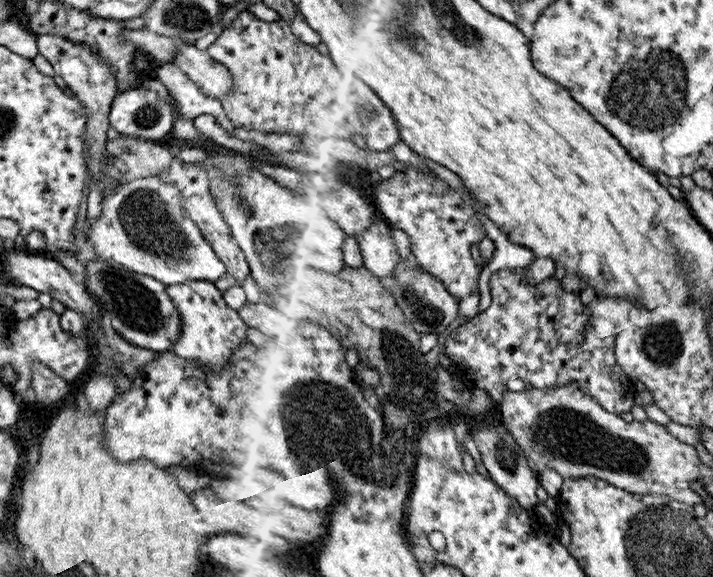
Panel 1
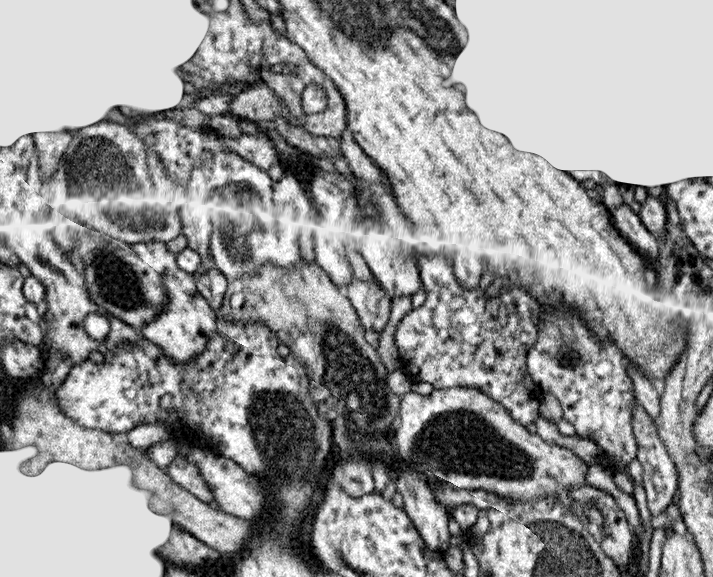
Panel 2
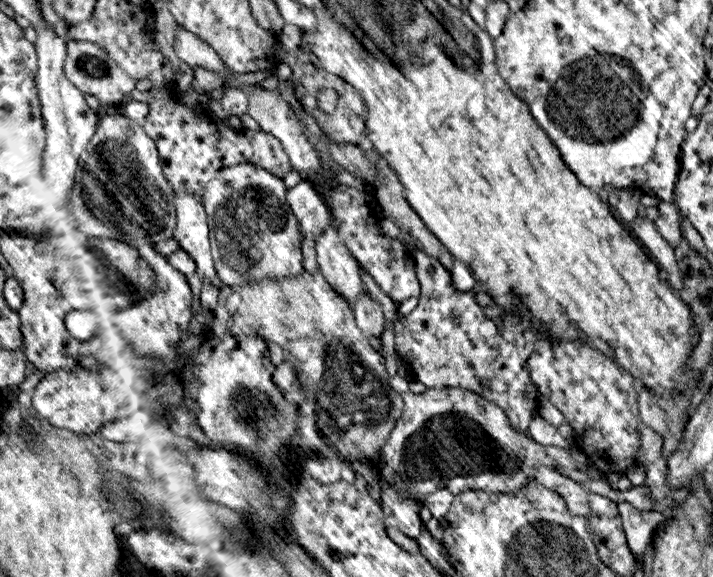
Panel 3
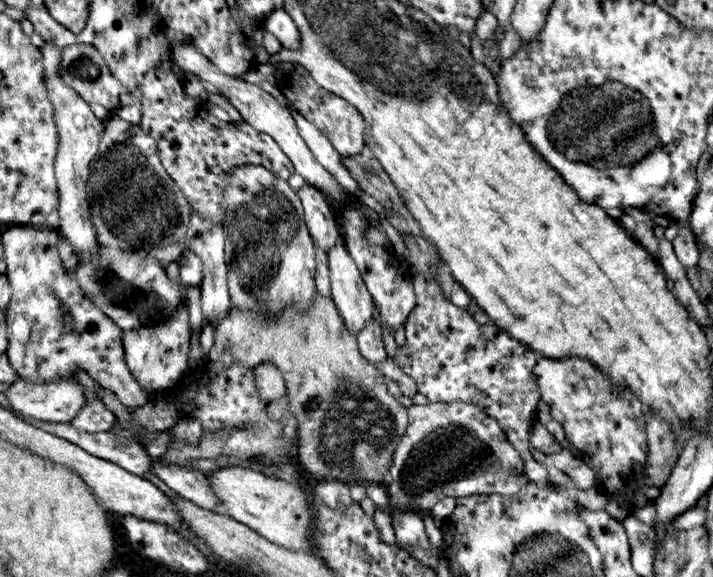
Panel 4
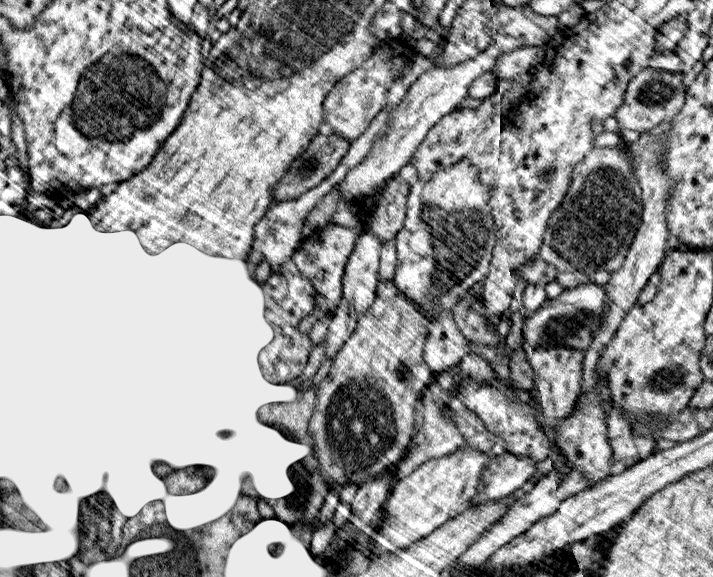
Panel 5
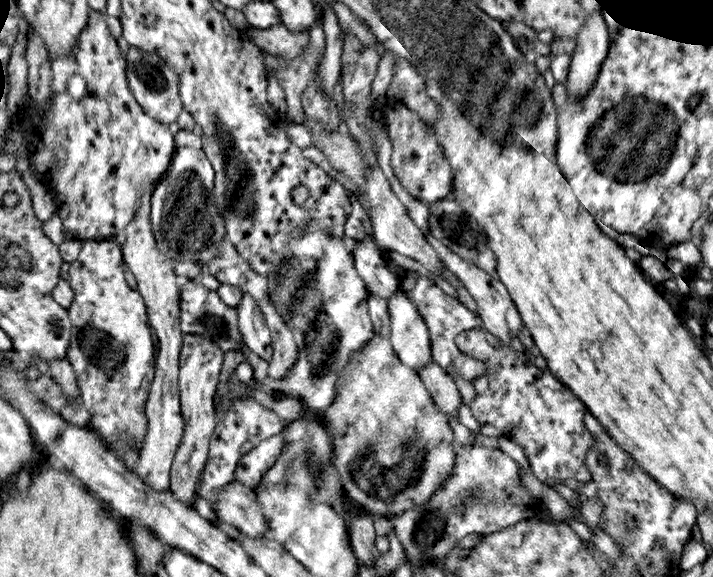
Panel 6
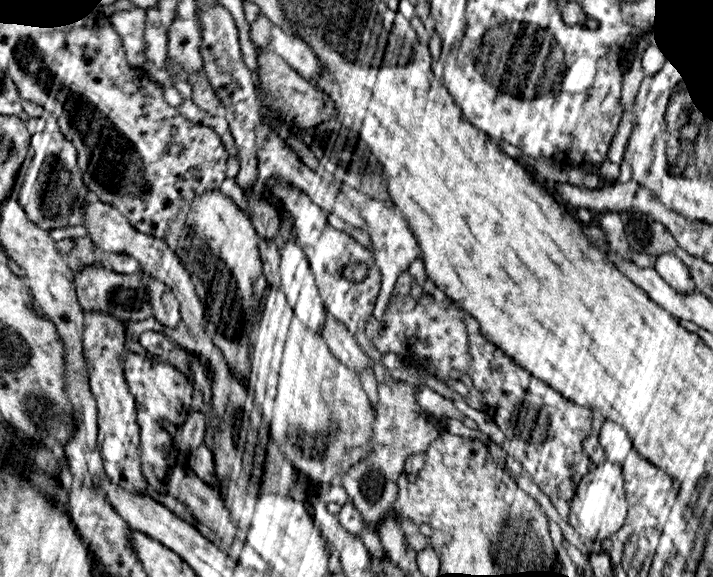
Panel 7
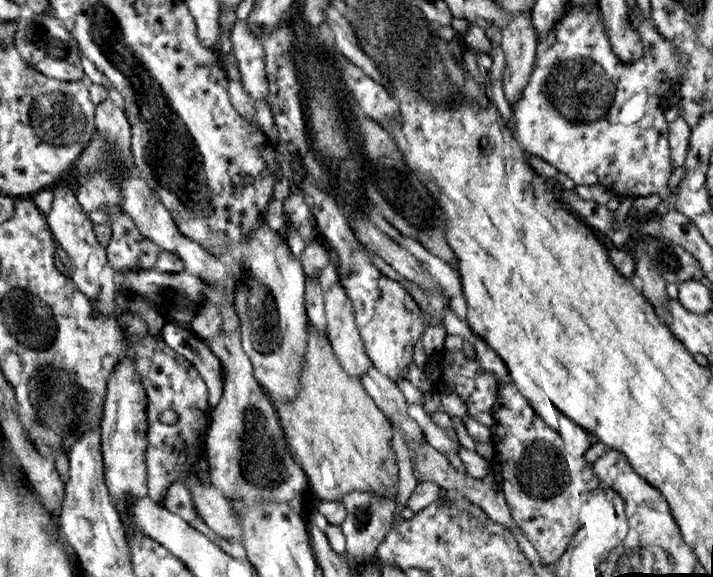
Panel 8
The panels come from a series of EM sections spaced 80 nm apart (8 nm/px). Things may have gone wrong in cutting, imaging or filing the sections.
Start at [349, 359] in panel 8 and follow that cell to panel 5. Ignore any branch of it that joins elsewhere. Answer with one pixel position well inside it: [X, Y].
[359, 282]

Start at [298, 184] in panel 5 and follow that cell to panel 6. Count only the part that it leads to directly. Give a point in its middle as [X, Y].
[462, 236]

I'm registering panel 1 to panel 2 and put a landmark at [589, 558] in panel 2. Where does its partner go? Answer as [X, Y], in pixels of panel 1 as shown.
[700, 536]

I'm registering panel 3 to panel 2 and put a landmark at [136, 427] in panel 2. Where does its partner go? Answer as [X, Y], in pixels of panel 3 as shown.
[124, 424]

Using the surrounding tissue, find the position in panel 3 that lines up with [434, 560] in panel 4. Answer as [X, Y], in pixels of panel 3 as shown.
[427, 560]

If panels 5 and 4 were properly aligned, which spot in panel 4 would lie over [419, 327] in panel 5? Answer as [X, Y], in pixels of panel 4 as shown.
[292, 362]

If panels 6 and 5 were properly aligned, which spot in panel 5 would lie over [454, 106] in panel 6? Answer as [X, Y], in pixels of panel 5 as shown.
[329, 52]

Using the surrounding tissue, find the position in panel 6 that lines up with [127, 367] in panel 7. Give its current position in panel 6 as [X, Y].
[211, 393]

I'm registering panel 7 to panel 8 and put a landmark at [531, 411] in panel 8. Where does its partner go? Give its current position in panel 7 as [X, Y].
[502, 364]

